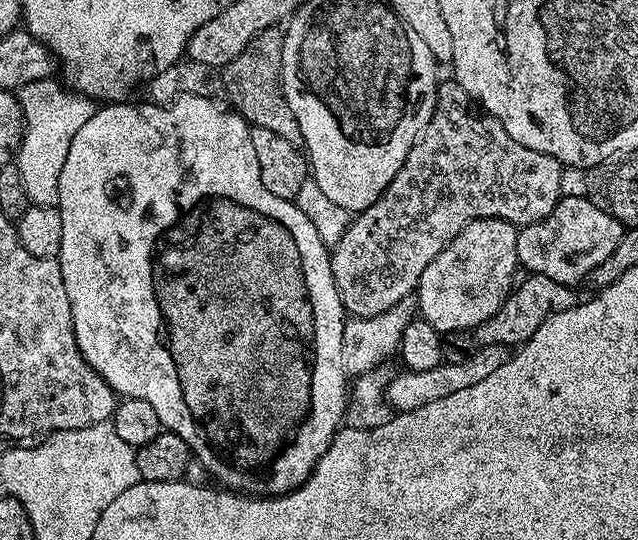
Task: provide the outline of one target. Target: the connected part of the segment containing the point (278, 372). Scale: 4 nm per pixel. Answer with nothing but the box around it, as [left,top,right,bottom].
[56,94,348,496]

